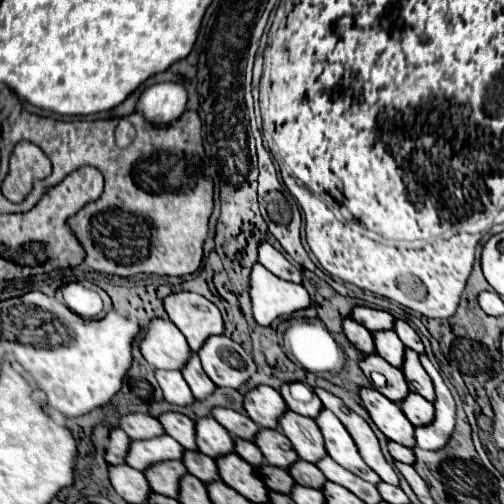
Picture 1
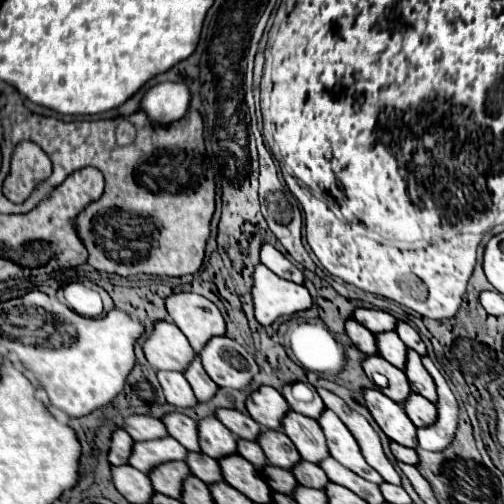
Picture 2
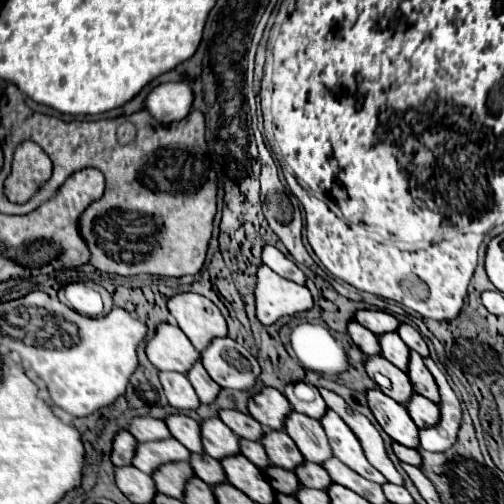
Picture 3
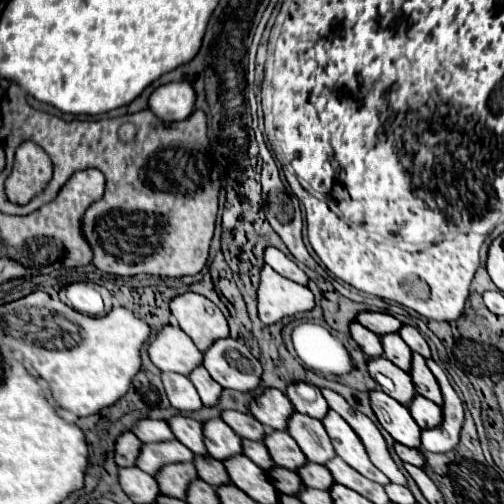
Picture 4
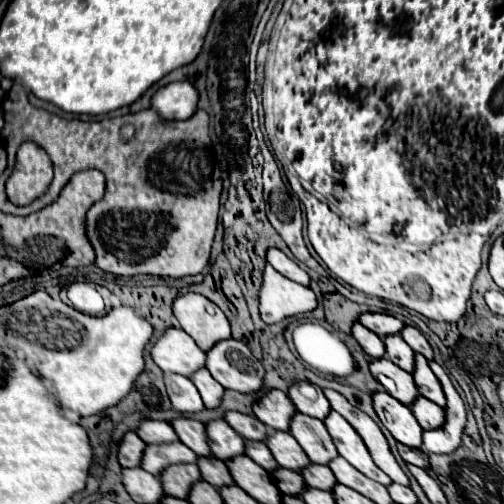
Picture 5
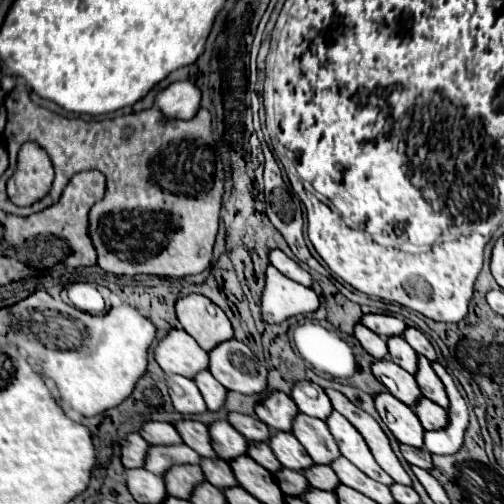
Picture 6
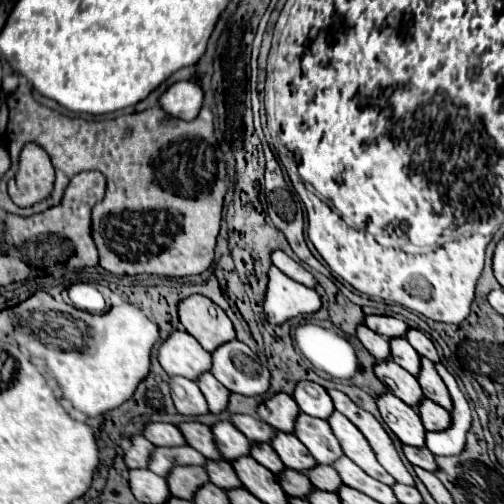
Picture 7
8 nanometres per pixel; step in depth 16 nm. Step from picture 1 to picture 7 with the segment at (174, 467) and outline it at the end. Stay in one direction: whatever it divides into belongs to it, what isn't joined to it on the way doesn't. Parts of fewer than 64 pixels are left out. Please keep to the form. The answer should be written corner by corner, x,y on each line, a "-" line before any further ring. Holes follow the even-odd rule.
176,466
166,476
166,484
172,496
190,500
200,484
206,484
208,476
200,466

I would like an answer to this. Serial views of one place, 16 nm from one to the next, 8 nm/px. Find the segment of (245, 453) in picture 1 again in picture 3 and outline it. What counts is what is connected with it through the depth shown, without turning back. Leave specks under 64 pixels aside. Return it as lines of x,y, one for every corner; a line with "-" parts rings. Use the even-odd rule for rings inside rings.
240,440
240,454
246,456
252,464
256,464
256,466
262,468
262,470
264,470
266,466
270,466
264,448
262,448
258,442
252,442
252,440

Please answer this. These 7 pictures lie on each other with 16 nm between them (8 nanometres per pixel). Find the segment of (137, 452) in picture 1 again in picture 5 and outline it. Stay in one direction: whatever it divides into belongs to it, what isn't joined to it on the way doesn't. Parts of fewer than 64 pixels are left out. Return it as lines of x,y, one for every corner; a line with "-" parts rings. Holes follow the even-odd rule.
180,442
148,444
140,458
140,468
144,468
150,474
160,474
168,464
180,462
196,462
196,454

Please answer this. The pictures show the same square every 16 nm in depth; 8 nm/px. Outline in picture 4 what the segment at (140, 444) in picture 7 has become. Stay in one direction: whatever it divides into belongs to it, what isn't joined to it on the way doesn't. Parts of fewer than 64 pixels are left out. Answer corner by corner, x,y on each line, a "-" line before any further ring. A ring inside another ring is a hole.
122,432
114,442
114,462
116,466
134,466
138,456
140,440
132,432

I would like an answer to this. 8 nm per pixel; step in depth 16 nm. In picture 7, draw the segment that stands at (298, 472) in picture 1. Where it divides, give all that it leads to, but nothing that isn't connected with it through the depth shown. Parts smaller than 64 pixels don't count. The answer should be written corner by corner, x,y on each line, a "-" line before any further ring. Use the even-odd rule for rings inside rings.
318,464
310,470
306,470
306,476
312,482
312,486
318,490
336,492
336,488
340,488
340,476
336,476
336,470
332,466
320,466

